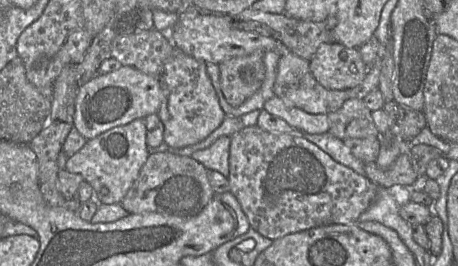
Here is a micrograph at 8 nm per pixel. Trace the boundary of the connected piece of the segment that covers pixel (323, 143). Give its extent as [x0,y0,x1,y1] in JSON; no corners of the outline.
[302,132,366,176]

